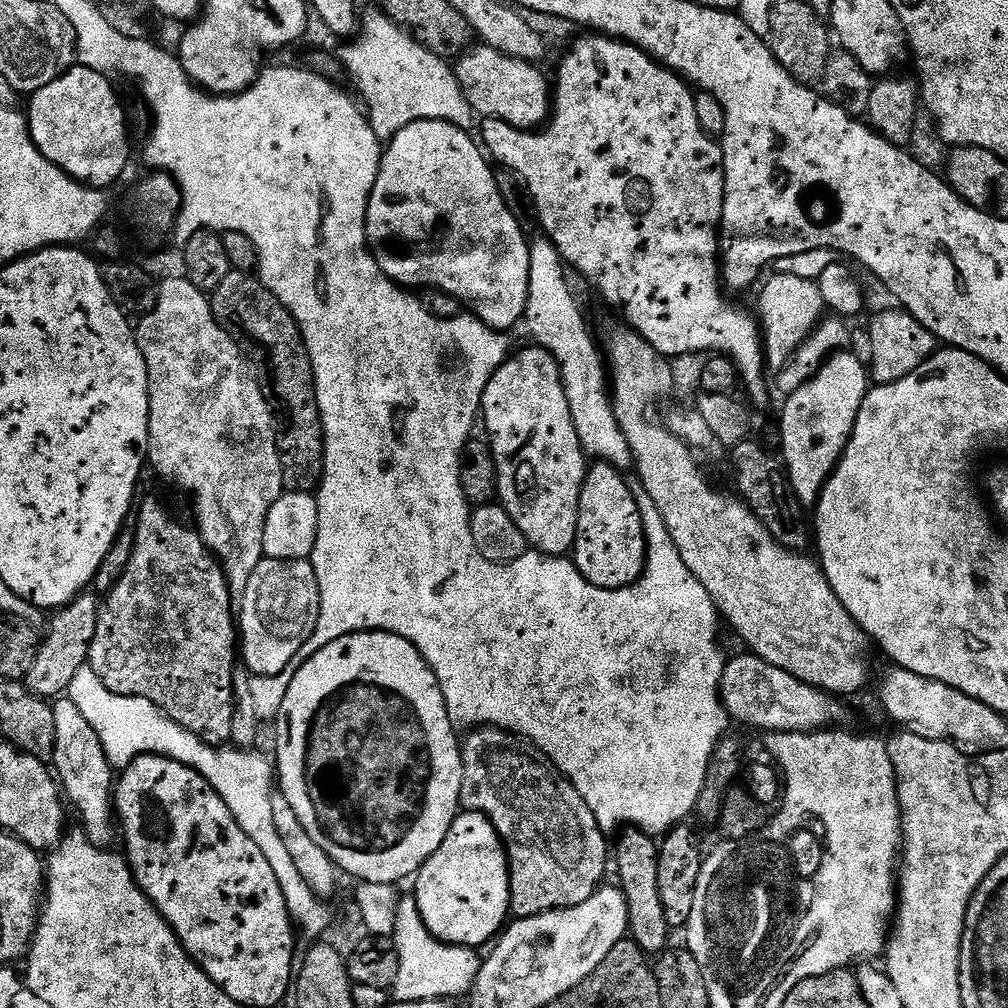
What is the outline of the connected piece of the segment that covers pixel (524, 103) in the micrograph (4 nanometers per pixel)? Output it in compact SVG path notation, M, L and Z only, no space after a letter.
M483 46L469 48L454 64L454 71L460 83L460 89L464 91L464 96L468 99L468 104L477 117L501 120L515 128L527 128L529 130L539 129L549 119L552 101L549 77L547 80L536 68L539 67L535 63L519 60L513 56L502 54L493 48Z

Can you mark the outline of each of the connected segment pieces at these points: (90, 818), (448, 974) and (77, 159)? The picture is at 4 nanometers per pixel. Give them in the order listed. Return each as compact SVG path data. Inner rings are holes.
M57 699L52 704L52 713L54 714L54 742L50 760L53 760L51 763L54 765L59 787L66 793L67 803L69 800L80 811L80 820L84 823L82 834L88 839L90 846L111 849L115 845L112 844L115 840L117 843L118 828L110 811L109 797L108 800L104 797L107 792L108 795L110 792L110 780L108 784L110 765L101 748L101 742L90 724L86 722L86 718L82 718L78 706L74 706L72 700Z
M404 895L399 899L394 913L393 930L390 935L395 952L398 954L398 975L391 986L390 994L395 1003L442 1000L471 993L476 975L480 973L481 957L473 949L463 948L460 944L444 944L426 930L422 916L413 895Z
M73 66L50 82L50 86L42 86L42 90L31 93L29 100L32 101L26 107L28 129L40 153L73 180L101 190L111 189L111 184L128 168L128 124L124 121L124 108L112 83L103 72Z

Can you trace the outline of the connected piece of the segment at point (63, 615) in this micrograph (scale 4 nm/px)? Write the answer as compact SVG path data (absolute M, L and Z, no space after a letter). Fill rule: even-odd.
M81 594L69 601L64 608L57 608L51 613L52 621L48 624L48 633L43 633L32 663L28 665L22 683L36 696L60 698L65 695L78 670L88 663L88 650L92 645L96 619L100 613L101 601L89 594Z

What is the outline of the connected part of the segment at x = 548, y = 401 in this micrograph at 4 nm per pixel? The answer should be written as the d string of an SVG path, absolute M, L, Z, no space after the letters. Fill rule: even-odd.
M531 346L524 348L520 353L509 355L504 361L504 365L489 378L487 386L484 387L482 397L482 428L488 431L486 435L487 443L492 450L494 466L496 467L496 490L499 503L510 514L514 520L514 526L522 530L522 534L528 539L529 545L535 551L543 552L546 556L567 557L576 547L576 531L578 530L578 514L580 513L580 495L582 494L582 485L584 477L588 475L589 465L586 463L586 455L580 448L578 434L574 430L574 422L570 418L570 406L566 402L566 390L560 377L560 363L555 360L544 348Z

